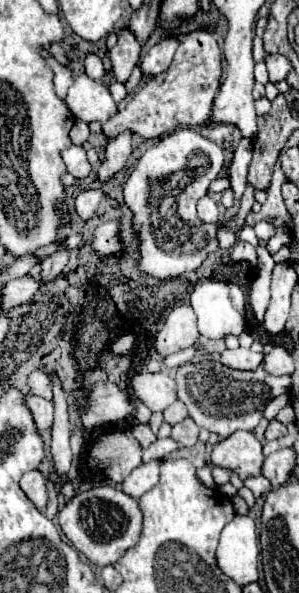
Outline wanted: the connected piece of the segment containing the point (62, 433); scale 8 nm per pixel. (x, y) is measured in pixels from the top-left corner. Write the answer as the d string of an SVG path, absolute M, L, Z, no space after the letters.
M51 372L53 376L53 402L55 402L55 422L53 422L53 434L51 434L51 454L55 460L55 470L59 474L61 480L65 480L65 486L61 488L61 494L71 499L75 494L75 486L73 482L67 480L67 472L71 468L71 448L69 448L69 436L71 436L71 428L69 428L69 408L67 408L67 396L65 390L61 386L61 380L57 376L57 372Z

